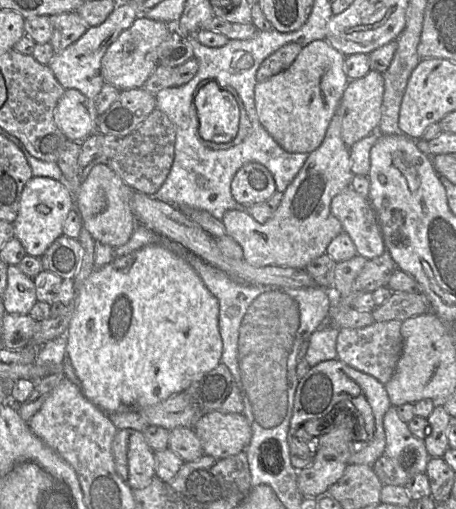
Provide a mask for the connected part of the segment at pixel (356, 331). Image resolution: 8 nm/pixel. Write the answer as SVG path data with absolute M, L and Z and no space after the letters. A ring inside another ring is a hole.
M390 320L373 322L362 328L339 329L336 343L337 358L349 366L373 376L383 385L386 384L391 379L402 354L402 322Z

